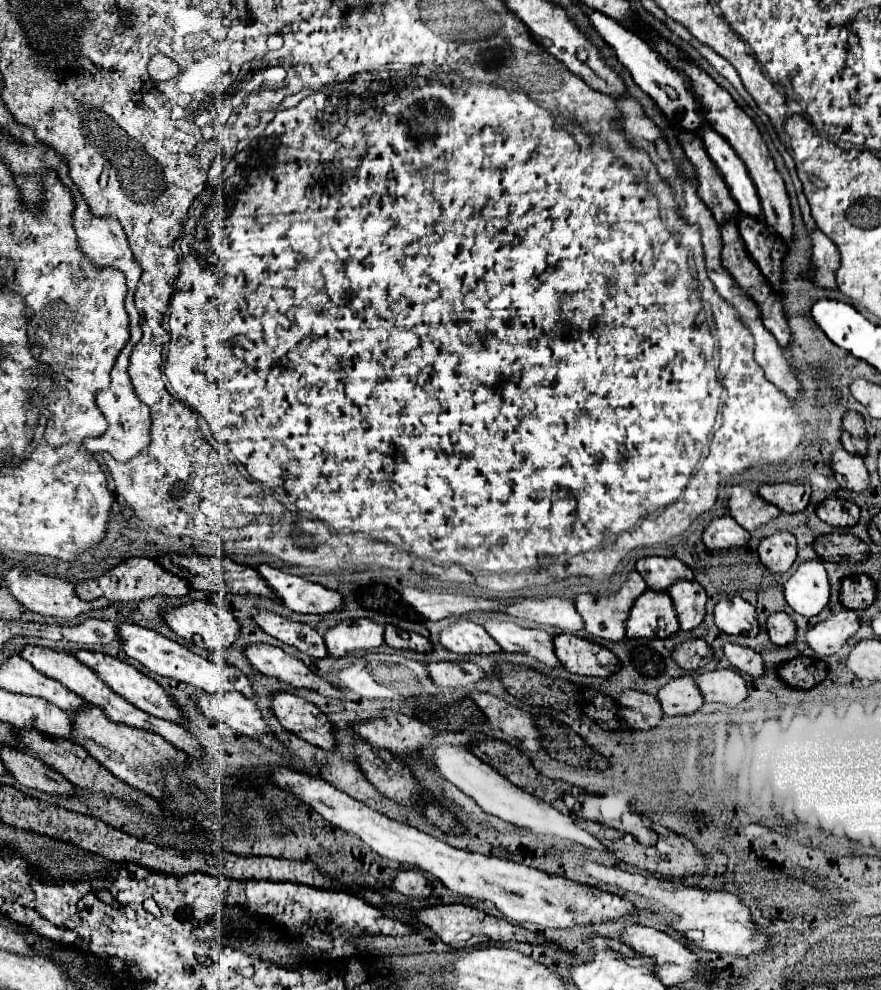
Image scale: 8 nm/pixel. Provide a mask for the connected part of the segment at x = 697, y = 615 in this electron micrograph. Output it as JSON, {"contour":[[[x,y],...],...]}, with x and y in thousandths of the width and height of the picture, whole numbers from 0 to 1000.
{"contour":[[[774,586],[774,590],[765,590],[758,600],[770,618],[772,634],[776,638],[792,634],[801,622],[801,596],[790,586]]]}

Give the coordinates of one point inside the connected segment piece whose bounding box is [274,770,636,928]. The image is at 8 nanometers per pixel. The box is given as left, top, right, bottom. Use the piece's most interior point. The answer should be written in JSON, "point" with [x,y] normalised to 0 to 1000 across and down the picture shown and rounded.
{"point":[593,903]}

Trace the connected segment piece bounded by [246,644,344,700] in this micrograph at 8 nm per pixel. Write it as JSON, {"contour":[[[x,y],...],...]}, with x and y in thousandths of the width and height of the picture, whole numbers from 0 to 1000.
{"contour":[[[286,651],[279,655],[279,665],[286,669],[286,673],[302,683],[311,683],[320,689],[327,689],[334,695],[347,695],[363,699],[365,703],[375,707],[388,707],[390,701],[377,693],[365,683],[356,681],[352,675],[347,675],[345,669],[327,663],[322,657],[304,653],[304,651]]]}

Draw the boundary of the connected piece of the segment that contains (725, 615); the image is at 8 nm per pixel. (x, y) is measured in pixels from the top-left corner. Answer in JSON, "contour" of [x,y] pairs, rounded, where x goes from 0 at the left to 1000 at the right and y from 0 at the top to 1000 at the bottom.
{"contour":[[[833,602],[829,606],[817,608],[810,616],[810,626],[820,638],[831,640],[831,642],[838,642],[838,640],[849,636],[849,642],[856,644],[863,638],[858,614],[849,608],[844,608],[844,604],[840,604],[840,602]]]}

